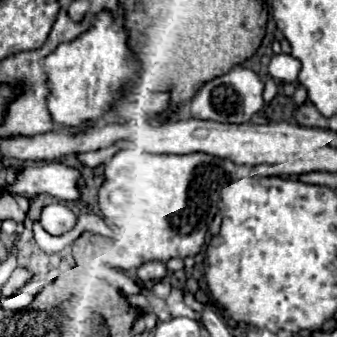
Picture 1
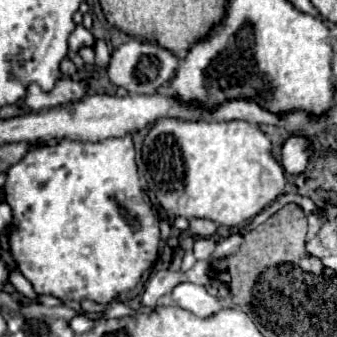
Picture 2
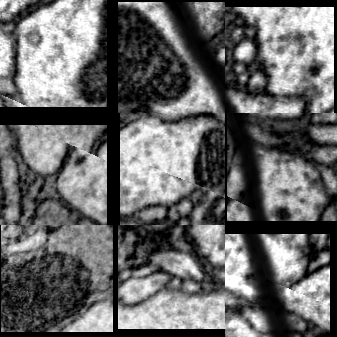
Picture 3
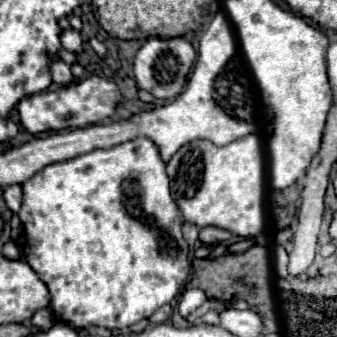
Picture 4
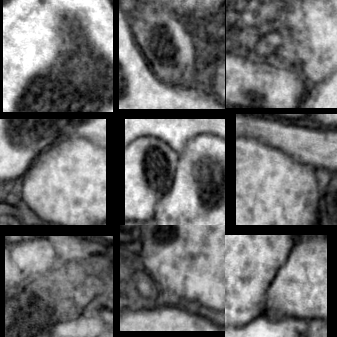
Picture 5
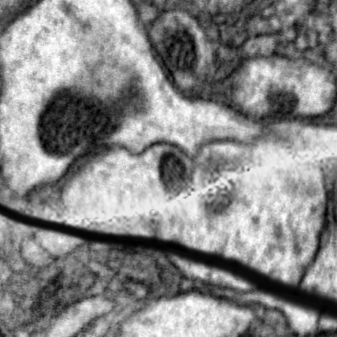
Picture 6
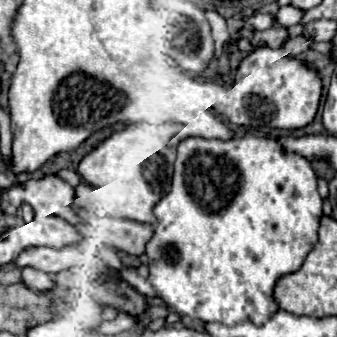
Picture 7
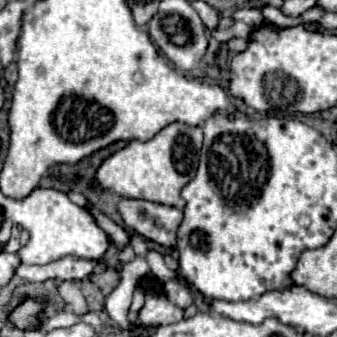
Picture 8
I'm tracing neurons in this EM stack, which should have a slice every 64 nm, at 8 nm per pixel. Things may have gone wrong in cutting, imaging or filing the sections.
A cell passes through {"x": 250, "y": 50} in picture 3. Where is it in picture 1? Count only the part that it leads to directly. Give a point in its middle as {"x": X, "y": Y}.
{"x": 282, "y": 69}

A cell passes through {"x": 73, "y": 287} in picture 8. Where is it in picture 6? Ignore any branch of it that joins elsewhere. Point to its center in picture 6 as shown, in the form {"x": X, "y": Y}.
{"x": 30, "y": 251}

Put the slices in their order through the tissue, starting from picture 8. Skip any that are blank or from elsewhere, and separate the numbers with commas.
8, 7, 6, 5, 4, 3, 2, 1

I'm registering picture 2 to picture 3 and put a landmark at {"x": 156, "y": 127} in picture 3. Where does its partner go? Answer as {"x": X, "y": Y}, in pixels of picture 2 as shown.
{"x": 224, "y": 131}

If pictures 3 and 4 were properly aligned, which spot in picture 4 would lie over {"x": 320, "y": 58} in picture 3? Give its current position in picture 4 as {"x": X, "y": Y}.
{"x": 12, "y": 64}

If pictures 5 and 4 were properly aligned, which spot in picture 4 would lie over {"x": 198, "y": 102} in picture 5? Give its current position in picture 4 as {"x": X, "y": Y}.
{"x": 142, "y": 116}

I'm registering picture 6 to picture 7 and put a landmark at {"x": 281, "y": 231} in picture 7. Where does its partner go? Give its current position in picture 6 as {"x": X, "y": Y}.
{"x": 284, "y": 233}

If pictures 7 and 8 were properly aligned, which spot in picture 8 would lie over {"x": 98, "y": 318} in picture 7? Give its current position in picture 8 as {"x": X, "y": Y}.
{"x": 131, "y": 305}

